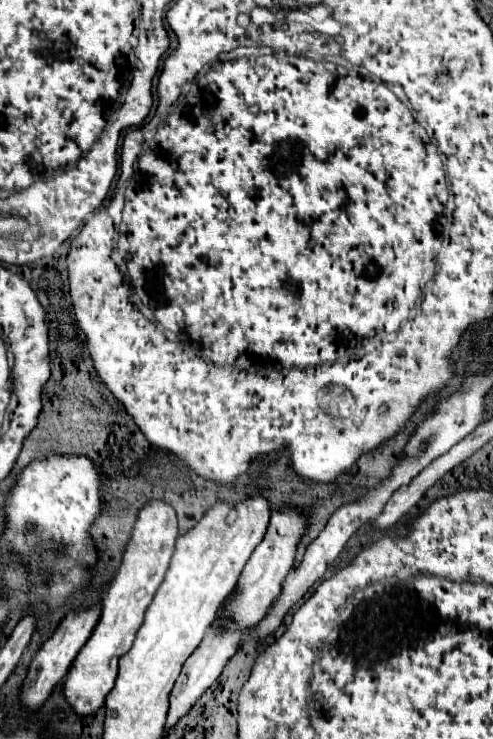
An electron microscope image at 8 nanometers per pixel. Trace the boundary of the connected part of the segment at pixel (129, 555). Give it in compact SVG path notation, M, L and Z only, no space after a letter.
M148 500L148 504L144 504L138 512L132 536L122 554L122 564L110 582L106 598L102 600L100 622L84 648L78 652L64 682L64 696L80 716L94 714L102 708L108 692L112 690L118 674L118 660L132 648L136 632L144 622L144 612L168 570L176 538L178 524L174 508L164 500Z

